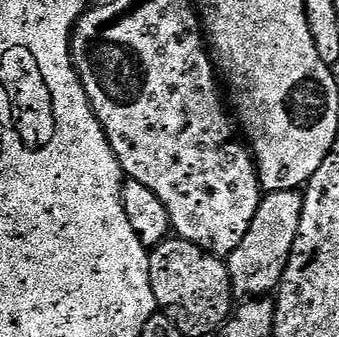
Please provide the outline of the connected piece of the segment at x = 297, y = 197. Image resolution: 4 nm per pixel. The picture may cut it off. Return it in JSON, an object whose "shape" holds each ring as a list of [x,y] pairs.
{"shape":[[[295,189],[265,194],[241,243],[225,260],[233,296],[254,299],[271,294],[280,284],[301,222],[303,194]]]}

